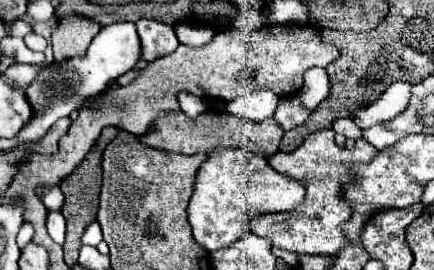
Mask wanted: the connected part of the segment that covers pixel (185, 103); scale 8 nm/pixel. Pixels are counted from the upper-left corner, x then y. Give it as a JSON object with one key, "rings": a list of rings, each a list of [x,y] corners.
{"rings":[[[181,92],[178,96],[181,110],[191,119],[199,118],[203,112],[207,112],[209,104],[207,103],[206,106],[206,103],[202,100],[203,99],[186,92]]]}

